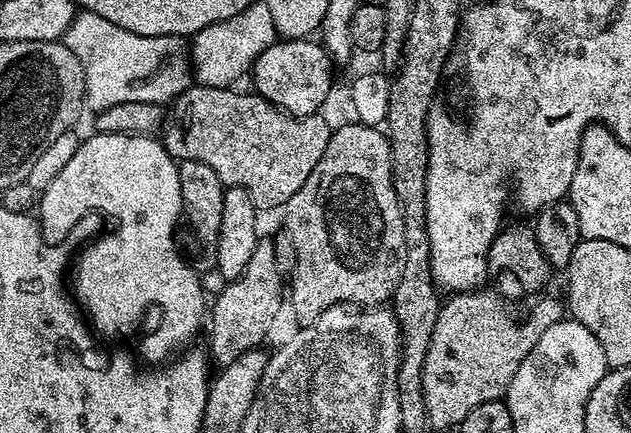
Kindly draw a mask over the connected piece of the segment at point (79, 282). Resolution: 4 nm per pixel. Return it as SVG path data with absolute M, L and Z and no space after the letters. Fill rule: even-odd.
M97 132L91 135L91 138L83 137L79 141L72 160L68 160L68 165L57 174L56 180L41 191L36 202L38 227L47 242L62 244L67 241L65 238L73 235L78 221L88 214L101 214L118 221L114 234L108 235L99 246L87 245L78 263L75 266L73 263L72 294L91 327L106 338L122 338L132 333L141 324L146 309L155 306L159 310L158 323L154 330L147 332L142 342L142 354L150 361L147 363L162 364L193 343L190 341L197 336L201 326L203 329L208 314L208 294L206 298L202 291L203 279L189 261L185 262L178 255L178 246L174 243L174 229L178 226L178 218L180 222L184 214L178 162L154 136L145 138L135 134Z

